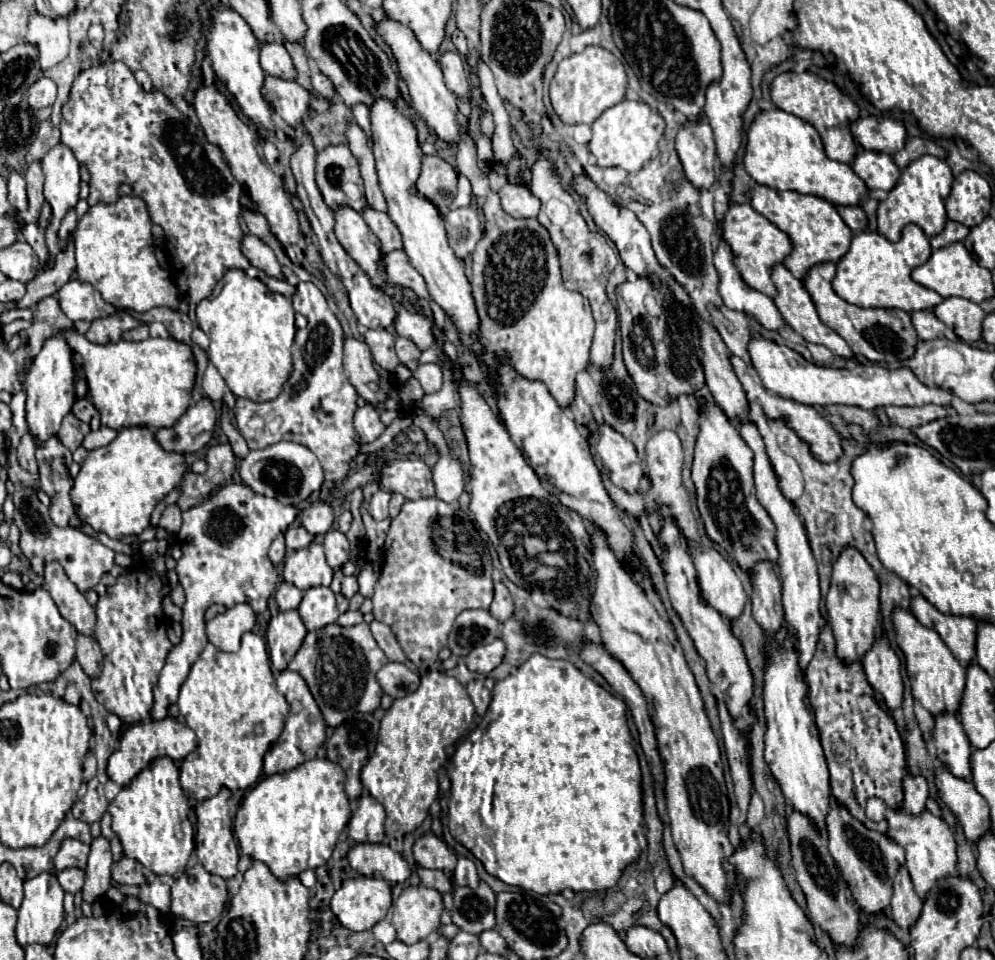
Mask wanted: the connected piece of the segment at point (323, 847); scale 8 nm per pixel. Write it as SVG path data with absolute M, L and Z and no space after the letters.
M314 758L288 772L262 778L246 794L242 806L232 794L228 810L232 825L236 815L234 834L240 842L240 850L264 862L280 880L326 864L340 832L350 820L350 802L344 792L344 782L346 774L340 766L328 762L328 758Z

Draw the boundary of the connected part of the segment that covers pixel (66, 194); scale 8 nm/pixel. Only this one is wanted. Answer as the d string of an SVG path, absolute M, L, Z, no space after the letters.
M62 142L52 146L48 154L42 158L42 170L46 176L44 182L44 198L52 206L52 222L46 228L46 244L48 244L48 262L46 268L52 268L56 262L56 248L58 248L58 226L68 208L76 206L78 202L78 160L68 146Z

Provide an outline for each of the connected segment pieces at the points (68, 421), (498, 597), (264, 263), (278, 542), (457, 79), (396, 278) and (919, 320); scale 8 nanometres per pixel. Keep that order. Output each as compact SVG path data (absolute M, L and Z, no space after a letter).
M70 412L70 414L64 416L64 422L62 422L60 430L58 430L58 438L60 438L60 442L62 442L68 450L74 452L74 450L82 444L84 436L86 436L88 432L90 432L90 426L88 426L86 422L78 420L78 418Z
M494 582L494 600L492 600L492 606L490 606L490 614L498 622L506 622L514 614L512 596L502 582Z
M246 234L244 240L242 240L242 252L254 268L260 268L266 276L272 276L276 280L286 282L282 266L276 260L276 254L264 242L260 242L260 238L256 238L252 234Z
M278 534L276 536L276 540L272 542L272 546L270 546L270 560L274 562L274 564L278 564L278 562L282 562L284 560L284 534Z
M444 52L438 58L438 64L444 72L444 82L446 86L456 94L456 96L470 96L470 80L466 76L464 60L456 52Z
M394 250L384 254L382 258L382 272L386 274L386 280L390 286L402 286L402 288L410 288L414 290L418 296L424 296L430 300L430 294L426 290L426 284L422 280L422 276L412 268L412 264L408 262L404 250Z
M914 312L912 314L912 324L920 336L920 340L936 340L936 338L946 338L956 341L957 336L954 331L940 322L934 312Z

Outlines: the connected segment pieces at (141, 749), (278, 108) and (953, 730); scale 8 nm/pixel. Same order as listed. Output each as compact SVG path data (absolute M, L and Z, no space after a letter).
M164 718L160 722L148 722L148 724L134 724L124 730L122 740L120 740L120 750L114 752L108 760L108 776L114 780L118 786L128 786L148 762L160 756L168 756L176 762L182 762L192 750L196 750L196 734L180 720L176 718Z
M266 76L262 94L268 100L272 112L284 118L290 126L298 126L310 114L312 96L296 80L282 80L276 76Z
M940 714L936 718L934 728L934 748L938 760L958 778L970 780L970 766L968 758L972 754L972 746L968 742L968 736L958 722L956 714Z

